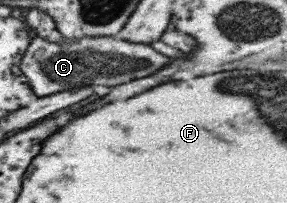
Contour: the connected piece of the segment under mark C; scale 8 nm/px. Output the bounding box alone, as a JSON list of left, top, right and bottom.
[20,35,170,97]

